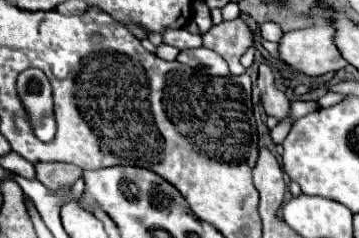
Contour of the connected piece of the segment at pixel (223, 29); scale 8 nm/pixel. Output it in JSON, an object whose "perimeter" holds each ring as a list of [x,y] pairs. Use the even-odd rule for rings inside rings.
{"perimeter":[[[235,18],[235,20],[223,20],[221,24],[213,24],[205,34],[202,36],[203,46],[221,54],[225,58],[225,62],[229,64],[229,70],[231,74],[239,76],[239,74],[245,74],[245,68],[239,64],[239,58],[255,44],[255,36],[251,32],[251,28],[247,26],[245,20],[241,18]]]}

